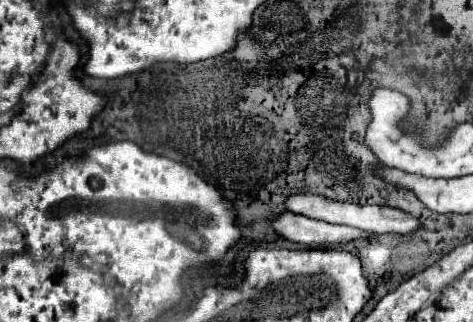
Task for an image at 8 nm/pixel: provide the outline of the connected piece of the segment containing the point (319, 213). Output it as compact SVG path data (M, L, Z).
M295 193L287 199L287 209L311 219L321 219L327 223L341 223L341 225L351 225L375 235L383 235L383 233L395 233L395 235L409 235L415 233L417 229L421 229L421 221L415 219L409 213L403 213L401 209L393 209L393 207L377 207L377 205L353 205L353 203L339 203L339 201L331 201L319 195L311 195L311 193Z

